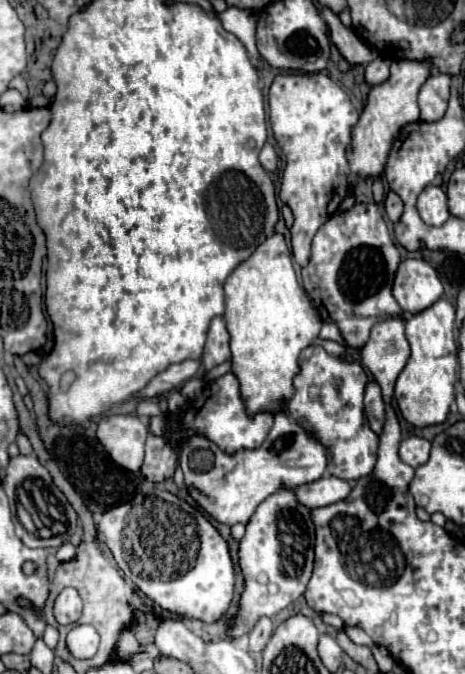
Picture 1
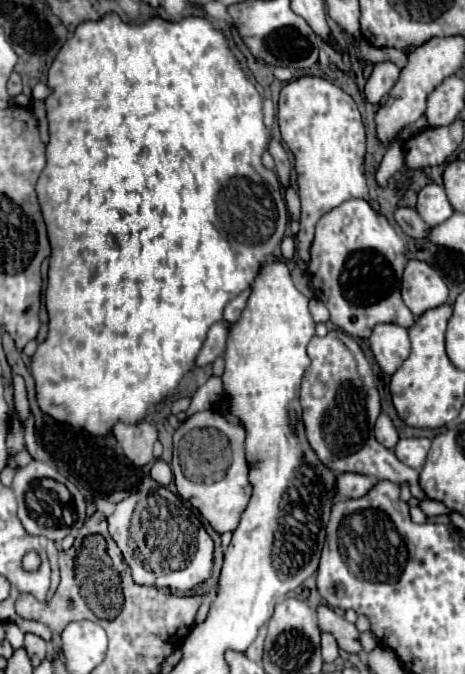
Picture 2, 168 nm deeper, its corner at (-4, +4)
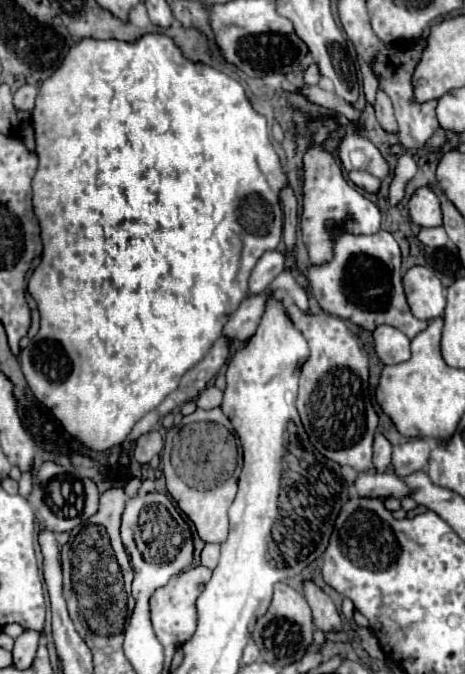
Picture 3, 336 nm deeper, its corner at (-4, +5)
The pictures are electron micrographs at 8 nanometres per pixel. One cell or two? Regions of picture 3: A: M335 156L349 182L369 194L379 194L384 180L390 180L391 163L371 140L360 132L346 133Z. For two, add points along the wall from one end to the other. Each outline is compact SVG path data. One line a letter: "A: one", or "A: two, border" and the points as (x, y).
A: two, border (345, 173), (351, 169), (362, 169), (383, 180)

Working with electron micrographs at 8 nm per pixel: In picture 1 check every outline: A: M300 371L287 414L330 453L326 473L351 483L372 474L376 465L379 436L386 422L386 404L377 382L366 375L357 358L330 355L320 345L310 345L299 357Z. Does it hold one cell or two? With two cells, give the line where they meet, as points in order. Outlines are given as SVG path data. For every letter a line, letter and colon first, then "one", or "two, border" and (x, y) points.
A: two, border (370, 379), (365, 386), (363, 408), (369, 427), (379, 435)

